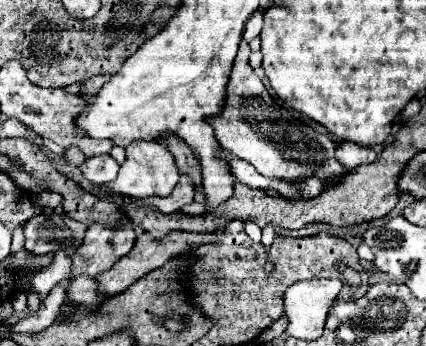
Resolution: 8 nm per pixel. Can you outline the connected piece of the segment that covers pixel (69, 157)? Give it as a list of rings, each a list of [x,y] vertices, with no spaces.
[[[67,148],[63,154],[63,160],[71,166],[81,166],[87,158],[83,156],[83,152],[79,152],[79,148]]]

